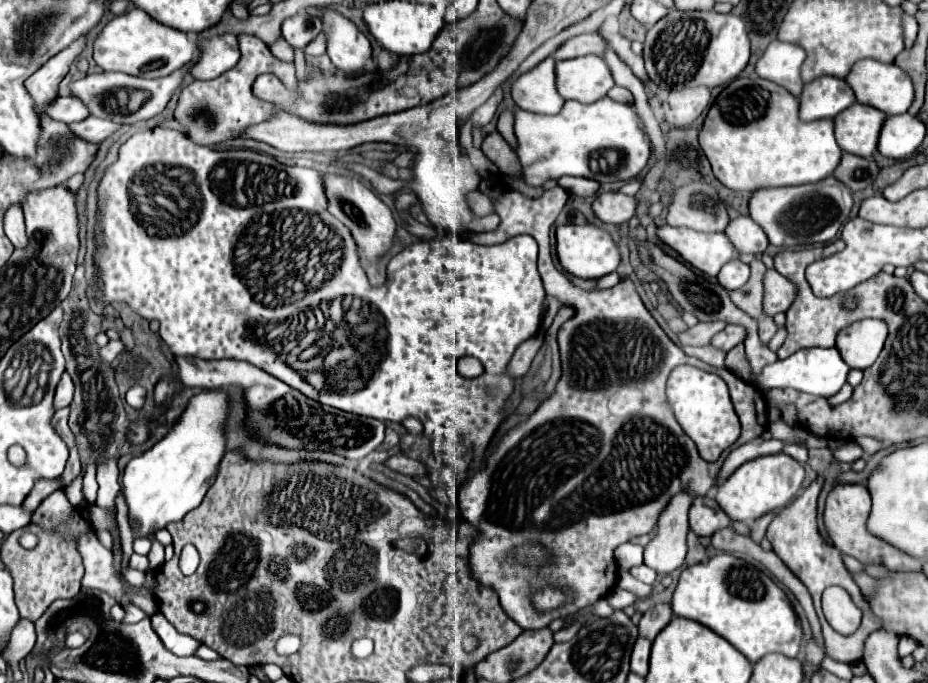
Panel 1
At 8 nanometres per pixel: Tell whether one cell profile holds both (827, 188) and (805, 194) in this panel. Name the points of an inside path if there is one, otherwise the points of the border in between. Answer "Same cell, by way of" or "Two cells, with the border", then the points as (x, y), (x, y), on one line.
Same cell, by way of (816, 190)

